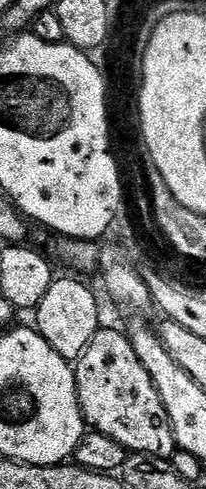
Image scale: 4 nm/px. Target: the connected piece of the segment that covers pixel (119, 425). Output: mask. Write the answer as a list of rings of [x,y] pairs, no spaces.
[[[99,328],[97,335],[91,339],[76,362],[74,378],[78,384],[78,402],[82,408],[82,418],[93,432],[108,435],[108,439],[116,439],[116,443],[120,443],[120,447],[130,453],[173,458],[176,452],[174,432],[170,426],[168,411],[164,411],[160,391],[156,391],[148,371],[144,371],[144,363],[136,359],[136,351],[132,351],[129,336],[121,328],[118,329]]]

